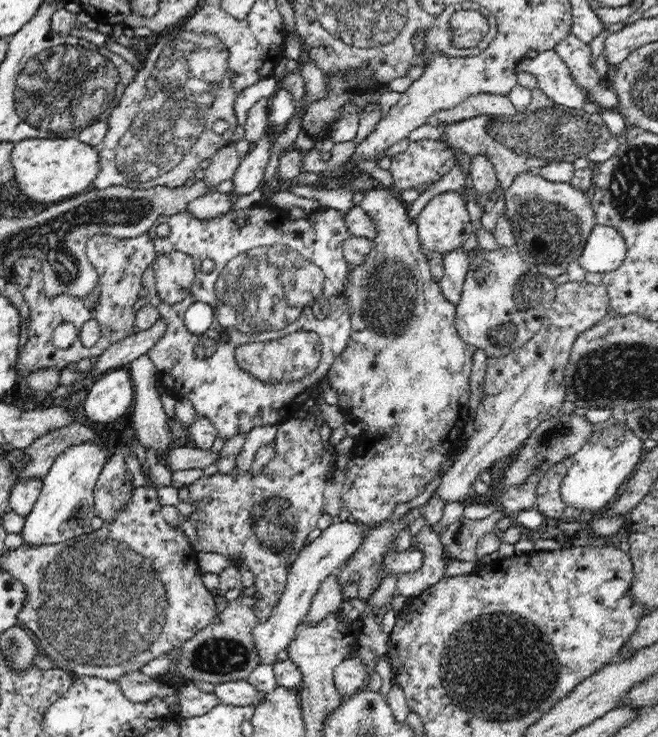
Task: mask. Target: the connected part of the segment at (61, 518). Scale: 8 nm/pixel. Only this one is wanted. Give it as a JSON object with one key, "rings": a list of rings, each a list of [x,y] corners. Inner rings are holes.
{"rings":[[[103,438],[102,441],[86,441],[78,446],[70,446],[52,464],[44,477],[44,486],[30,514],[26,516],[22,536],[24,545],[51,545],[92,531],[92,518],[96,516],[93,493],[99,474],[113,454],[115,442]]]}

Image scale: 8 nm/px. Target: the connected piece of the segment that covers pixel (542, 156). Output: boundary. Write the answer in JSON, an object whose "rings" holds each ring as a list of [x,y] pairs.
{"rings":[[[539,86],[531,90],[531,103],[528,110],[511,117],[482,115],[471,119],[440,125],[438,128],[452,148],[459,148],[472,157],[478,153],[488,155],[494,165],[502,194],[496,198],[490,209],[481,216],[484,230],[493,232],[498,218],[504,214],[504,194],[515,181],[516,175],[546,166],[551,162],[573,162],[595,146],[602,144],[610,135],[602,120],[600,111],[589,114],[583,109],[561,108],[554,104]]]}

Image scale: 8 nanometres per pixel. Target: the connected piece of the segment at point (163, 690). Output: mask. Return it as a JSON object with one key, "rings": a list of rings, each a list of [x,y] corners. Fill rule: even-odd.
{"rings":[[[141,670],[123,674],[117,680],[117,683],[124,697],[130,700],[130,702],[145,702],[157,695],[167,697],[177,692],[177,685],[156,683],[154,679],[150,679]]]}

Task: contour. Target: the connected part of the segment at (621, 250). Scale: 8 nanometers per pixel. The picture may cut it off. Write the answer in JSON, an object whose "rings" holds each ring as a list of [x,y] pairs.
{"rings":[[[597,224],[577,261],[587,272],[609,274],[622,264],[626,251],[625,240],[616,229]]]}

